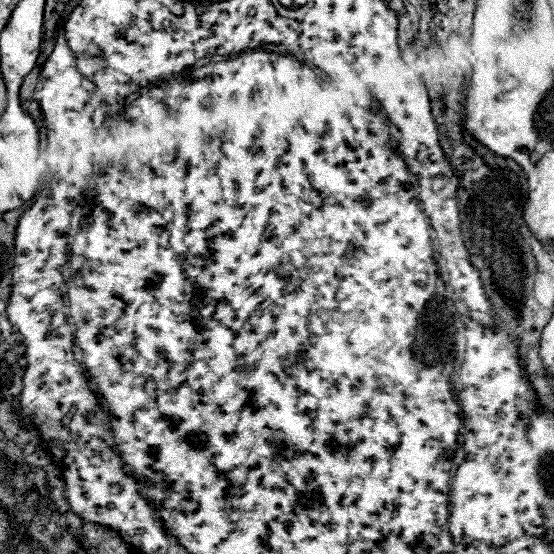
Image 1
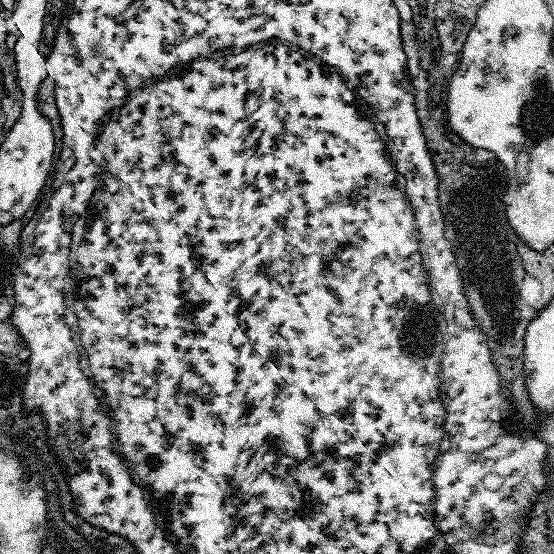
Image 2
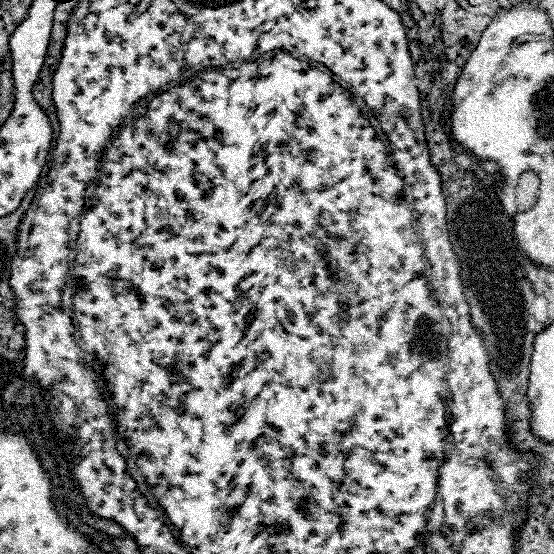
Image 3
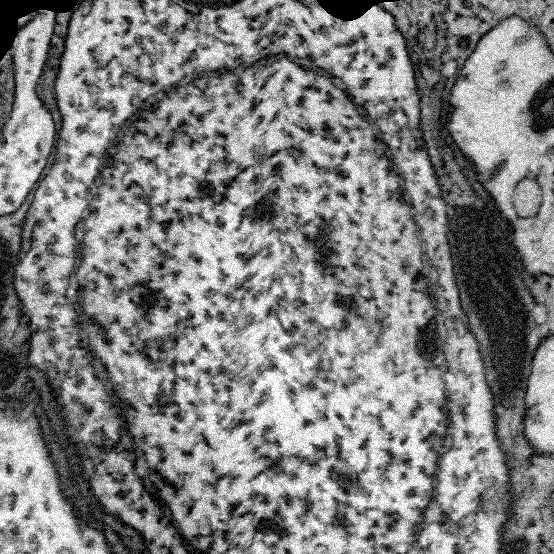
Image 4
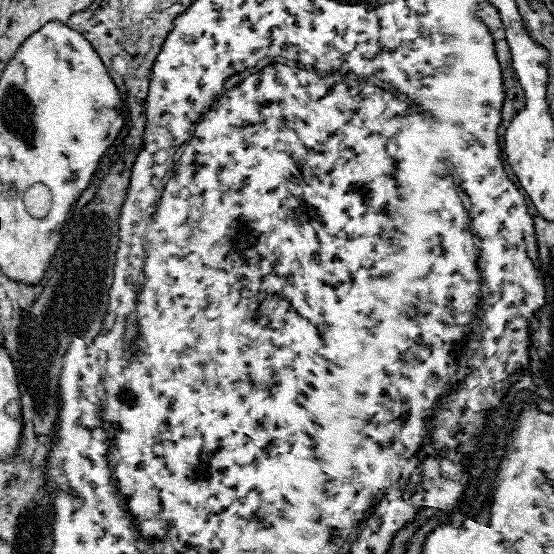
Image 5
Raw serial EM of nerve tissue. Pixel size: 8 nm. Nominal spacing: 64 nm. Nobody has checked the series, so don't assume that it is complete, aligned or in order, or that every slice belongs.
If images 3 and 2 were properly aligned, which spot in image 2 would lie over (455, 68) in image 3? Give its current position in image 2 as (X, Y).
(448, 60)

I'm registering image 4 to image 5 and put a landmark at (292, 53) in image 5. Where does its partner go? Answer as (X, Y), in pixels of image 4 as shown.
(273, 55)

